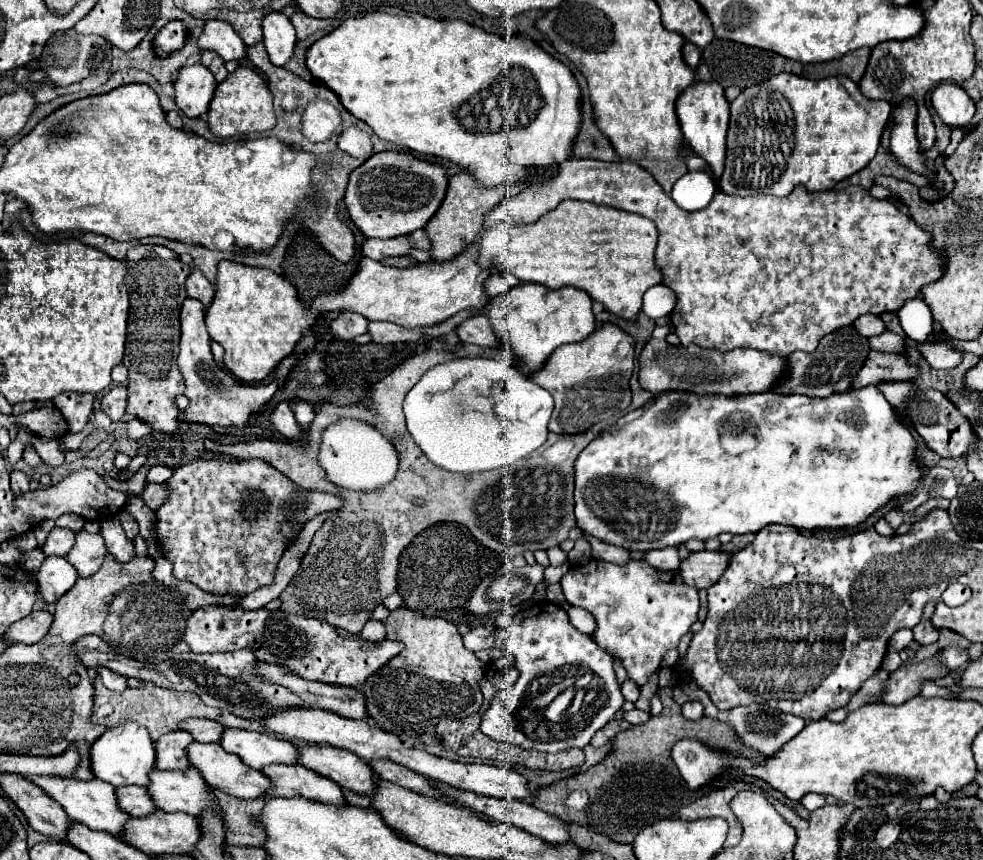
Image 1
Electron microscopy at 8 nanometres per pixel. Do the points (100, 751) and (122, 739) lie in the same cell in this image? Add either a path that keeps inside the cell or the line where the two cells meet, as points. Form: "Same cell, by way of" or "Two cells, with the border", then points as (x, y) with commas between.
Same cell, by way of (113, 747)

